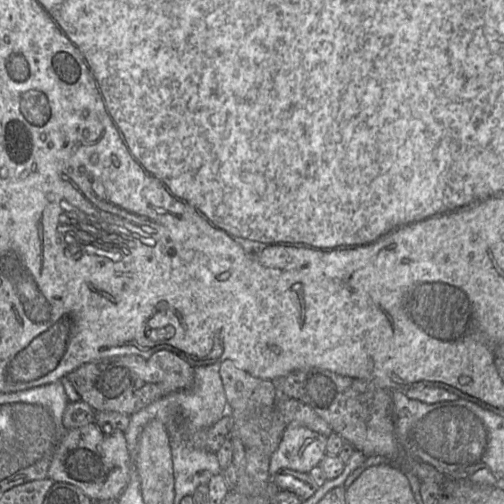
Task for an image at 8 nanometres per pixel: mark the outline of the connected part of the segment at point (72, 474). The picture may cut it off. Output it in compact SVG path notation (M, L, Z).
M95 423L68 429L48 469L48 478L80 488L94 502L118 499L131 479L133 457L123 431L104 432Z

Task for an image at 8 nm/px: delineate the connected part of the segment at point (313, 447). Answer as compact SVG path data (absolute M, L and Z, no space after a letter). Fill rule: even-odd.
M287 426L278 448L270 456L269 474L282 469L308 473L326 453L327 437L303 426Z

